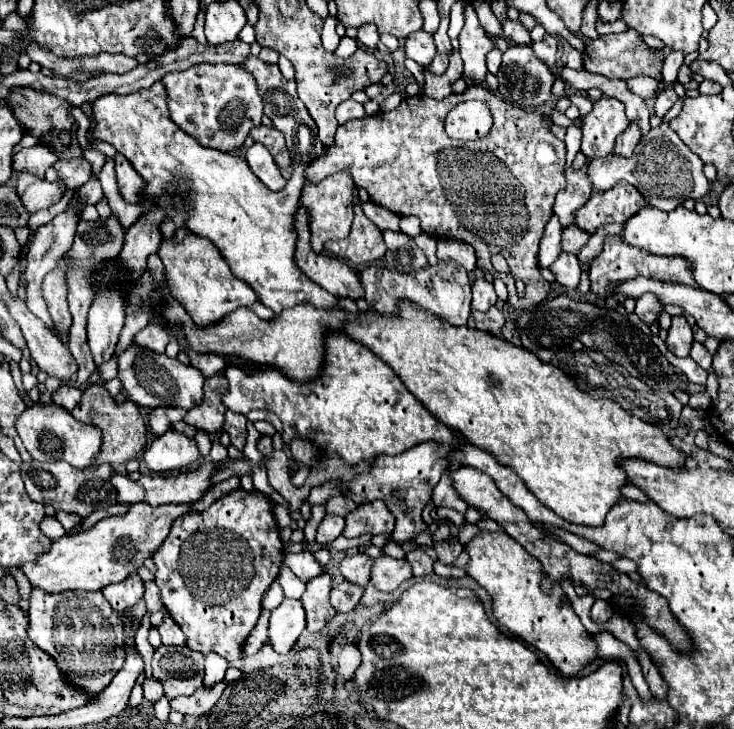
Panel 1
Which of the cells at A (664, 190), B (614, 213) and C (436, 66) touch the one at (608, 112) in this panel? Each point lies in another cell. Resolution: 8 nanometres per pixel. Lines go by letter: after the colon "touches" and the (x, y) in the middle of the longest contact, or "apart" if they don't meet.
A: touches (602, 156)
B: apart
C: apart

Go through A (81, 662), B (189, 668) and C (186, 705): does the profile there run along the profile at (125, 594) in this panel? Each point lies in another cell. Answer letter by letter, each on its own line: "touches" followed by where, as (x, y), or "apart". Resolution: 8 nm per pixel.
A: touches (110, 603)
B: apart
C: apart

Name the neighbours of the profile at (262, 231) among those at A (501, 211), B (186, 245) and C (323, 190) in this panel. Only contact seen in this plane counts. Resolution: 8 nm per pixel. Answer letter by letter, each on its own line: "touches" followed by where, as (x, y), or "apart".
A: touches (304, 175)
B: touches (226, 263)
C: touches (300, 194)

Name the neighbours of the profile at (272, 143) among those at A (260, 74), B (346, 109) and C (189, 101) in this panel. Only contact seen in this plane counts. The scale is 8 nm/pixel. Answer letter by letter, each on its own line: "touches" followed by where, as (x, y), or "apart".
A: touches (284, 141)
B: apart
C: touches (253, 127)

